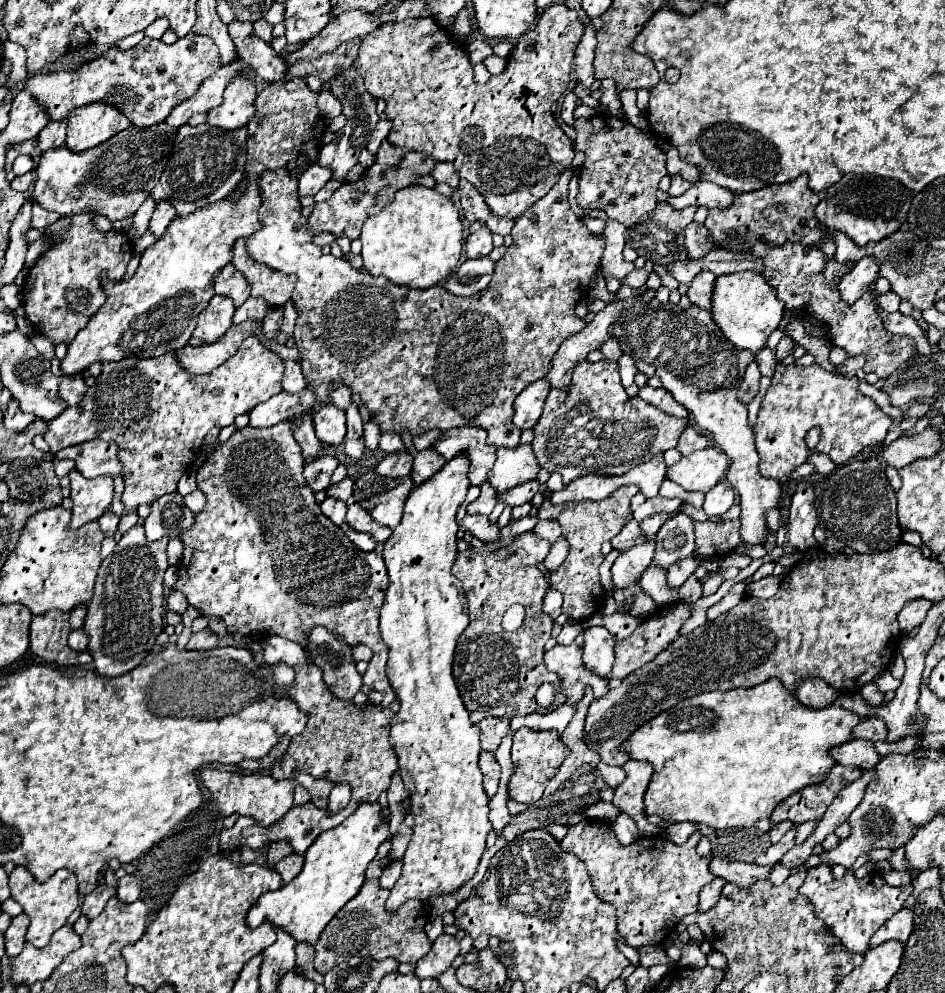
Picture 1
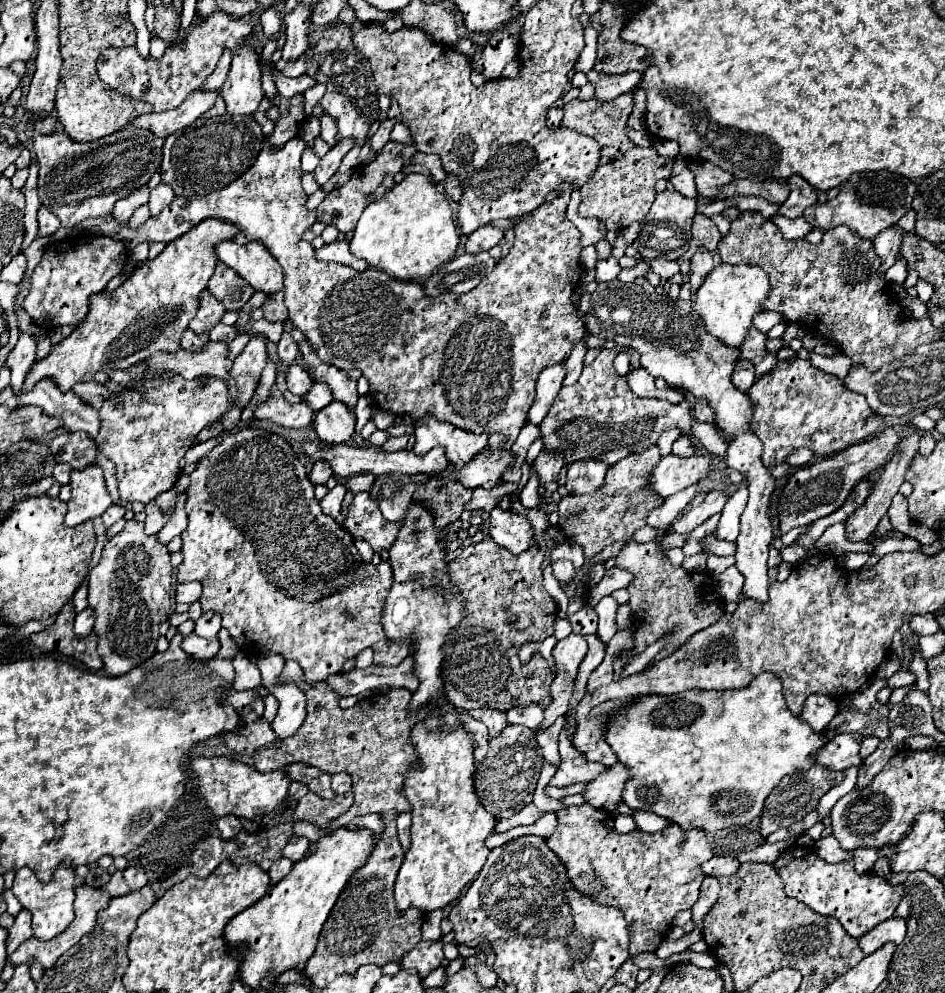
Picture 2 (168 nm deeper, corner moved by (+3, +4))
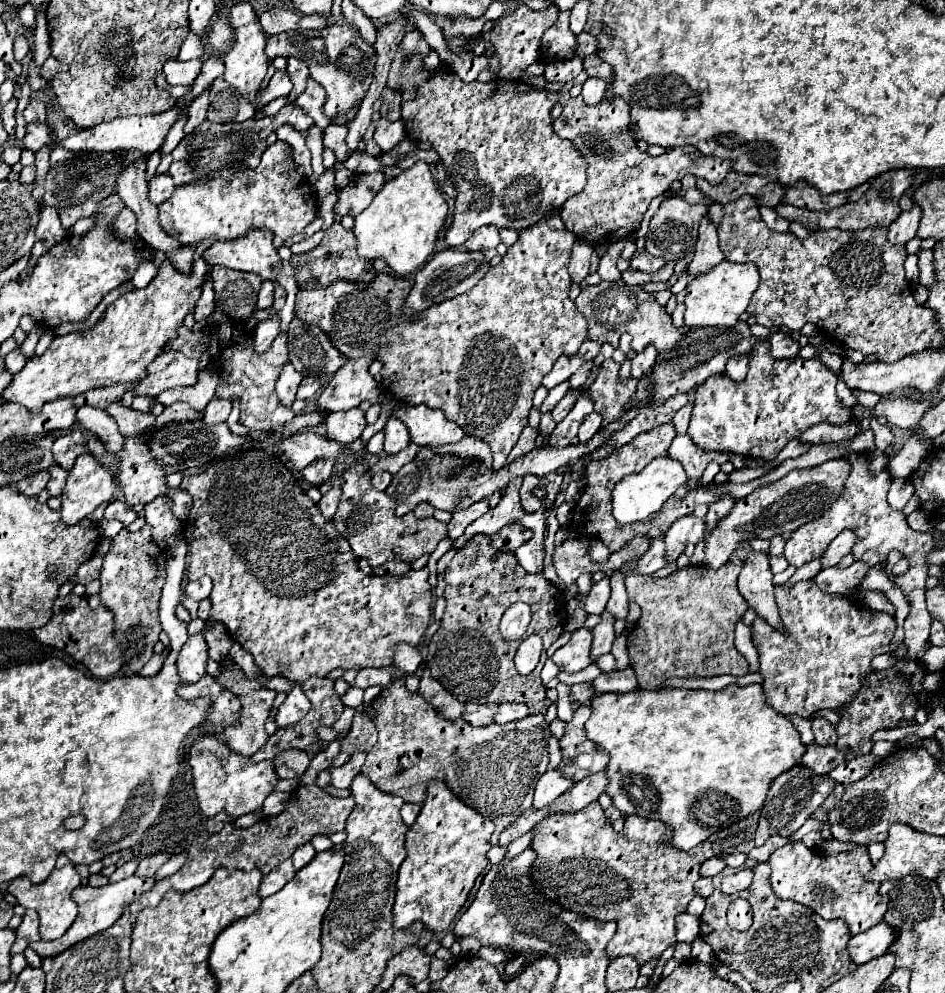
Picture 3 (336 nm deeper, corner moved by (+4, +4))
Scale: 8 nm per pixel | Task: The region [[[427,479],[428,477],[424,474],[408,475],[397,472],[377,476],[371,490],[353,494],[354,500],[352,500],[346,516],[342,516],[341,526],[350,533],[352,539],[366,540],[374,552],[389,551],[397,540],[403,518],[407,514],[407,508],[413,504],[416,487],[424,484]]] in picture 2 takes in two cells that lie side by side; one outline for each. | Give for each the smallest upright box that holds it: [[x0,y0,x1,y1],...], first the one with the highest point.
[[369,472,427,521],[341,491,403,552]]

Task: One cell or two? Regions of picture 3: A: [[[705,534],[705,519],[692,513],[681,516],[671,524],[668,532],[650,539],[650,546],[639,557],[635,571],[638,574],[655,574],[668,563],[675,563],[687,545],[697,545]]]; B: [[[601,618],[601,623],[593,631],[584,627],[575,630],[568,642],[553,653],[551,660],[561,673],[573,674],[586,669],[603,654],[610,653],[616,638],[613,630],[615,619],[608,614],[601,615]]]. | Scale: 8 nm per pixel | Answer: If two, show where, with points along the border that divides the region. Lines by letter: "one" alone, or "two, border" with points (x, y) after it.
A: two, border (666, 533), (664, 535), (664, 543), (668, 562)
B: two, border (592, 631), (591, 643), (589, 645), (589, 659), (592, 662)

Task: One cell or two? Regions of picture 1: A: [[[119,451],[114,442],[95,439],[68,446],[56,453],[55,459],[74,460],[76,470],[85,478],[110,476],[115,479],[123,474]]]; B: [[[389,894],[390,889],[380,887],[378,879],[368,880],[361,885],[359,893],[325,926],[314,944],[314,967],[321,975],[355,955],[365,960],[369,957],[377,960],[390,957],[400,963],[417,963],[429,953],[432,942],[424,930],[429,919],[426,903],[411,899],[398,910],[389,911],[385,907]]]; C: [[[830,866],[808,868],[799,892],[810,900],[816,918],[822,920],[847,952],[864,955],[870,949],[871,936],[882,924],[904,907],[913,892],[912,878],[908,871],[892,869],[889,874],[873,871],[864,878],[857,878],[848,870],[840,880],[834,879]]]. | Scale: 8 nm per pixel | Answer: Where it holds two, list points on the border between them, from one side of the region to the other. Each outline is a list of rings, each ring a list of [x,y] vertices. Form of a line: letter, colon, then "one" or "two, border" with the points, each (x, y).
A: one
B: one
C: two, border (882, 875), (882, 879), (889, 885), (910, 884)

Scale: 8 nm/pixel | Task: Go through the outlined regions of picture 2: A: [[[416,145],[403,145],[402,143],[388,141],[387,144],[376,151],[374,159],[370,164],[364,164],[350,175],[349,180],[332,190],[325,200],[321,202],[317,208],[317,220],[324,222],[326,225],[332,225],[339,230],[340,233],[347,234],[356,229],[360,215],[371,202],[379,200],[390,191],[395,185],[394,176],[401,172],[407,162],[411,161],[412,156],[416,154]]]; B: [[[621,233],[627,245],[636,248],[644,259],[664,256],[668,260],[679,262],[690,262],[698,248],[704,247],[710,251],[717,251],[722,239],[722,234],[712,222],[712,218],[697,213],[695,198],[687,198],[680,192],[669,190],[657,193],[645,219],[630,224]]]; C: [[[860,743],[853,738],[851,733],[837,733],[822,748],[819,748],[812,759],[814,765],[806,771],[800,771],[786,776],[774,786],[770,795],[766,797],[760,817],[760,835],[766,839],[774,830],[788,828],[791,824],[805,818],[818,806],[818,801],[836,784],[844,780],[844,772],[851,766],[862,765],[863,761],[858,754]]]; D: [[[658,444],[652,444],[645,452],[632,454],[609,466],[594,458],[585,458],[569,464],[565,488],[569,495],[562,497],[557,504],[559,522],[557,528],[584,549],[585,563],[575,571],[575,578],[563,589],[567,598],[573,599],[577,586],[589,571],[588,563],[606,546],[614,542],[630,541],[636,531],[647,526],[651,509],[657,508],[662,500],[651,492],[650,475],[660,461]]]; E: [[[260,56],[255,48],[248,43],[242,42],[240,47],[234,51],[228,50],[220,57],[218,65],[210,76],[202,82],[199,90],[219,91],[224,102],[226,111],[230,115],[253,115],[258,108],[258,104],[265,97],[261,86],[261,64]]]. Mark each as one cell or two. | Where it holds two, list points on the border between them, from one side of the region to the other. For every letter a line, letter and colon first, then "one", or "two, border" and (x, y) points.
A: one
B: two, border (696, 212), (692, 219), (691, 236), (687, 250), (679, 260)
C: two, border (814, 763), (829, 769), (842, 771)
D: two, border (608, 467), (603, 482), (594, 491), (569, 495)
E: two, border (233, 51), (229, 69), (219, 90)

